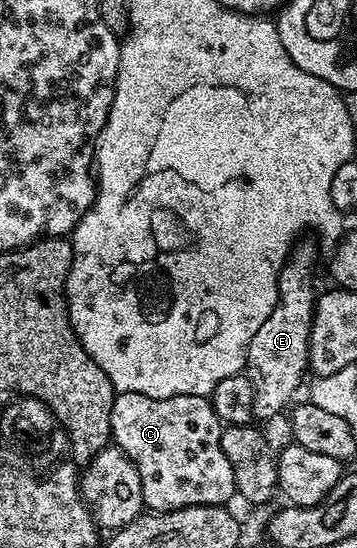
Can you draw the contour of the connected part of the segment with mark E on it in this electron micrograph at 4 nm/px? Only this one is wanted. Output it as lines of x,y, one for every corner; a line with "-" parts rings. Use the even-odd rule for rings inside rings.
297,241
292,251
288,253
287,260
282,264
278,276
280,295
274,312
270,312
270,316
266,316
266,321
262,323
262,328
254,332
248,345
248,354
244,357
246,373
254,388
254,419
256,420
272,418
275,414
282,413
284,409
287,411
288,401
295,396
296,389
299,388
300,381
308,370
308,336
312,327
312,312
316,309
318,289
316,290
316,282
312,279
312,273
316,270
316,246
312,242
304,241

